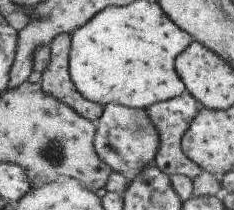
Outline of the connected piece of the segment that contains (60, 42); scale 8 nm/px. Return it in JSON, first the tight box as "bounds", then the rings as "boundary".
{"bounds":[40,34,103,122],"boundary":[[[57,34],[48,45],[49,61],[40,73],[40,88],[45,95],[69,106],[86,120],[96,122],[103,105],[85,100],[73,87],[68,76],[67,54],[70,48],[70,35]]]}

